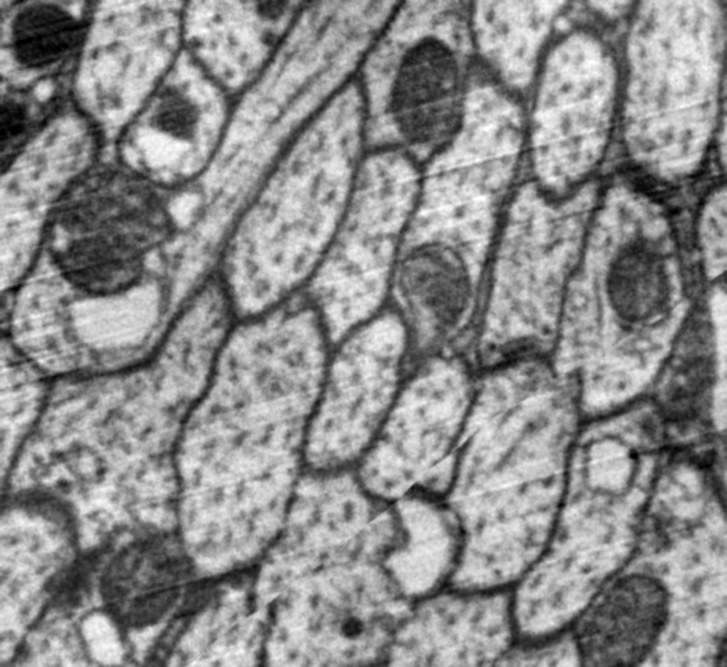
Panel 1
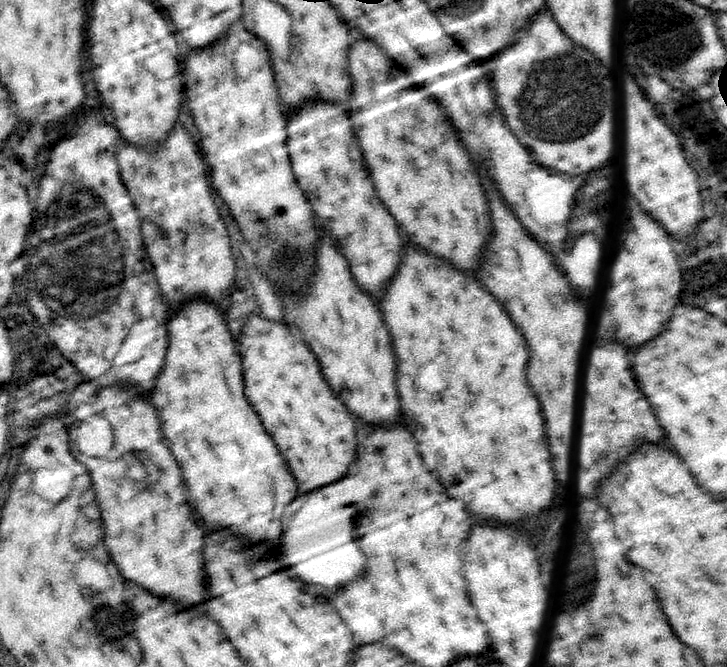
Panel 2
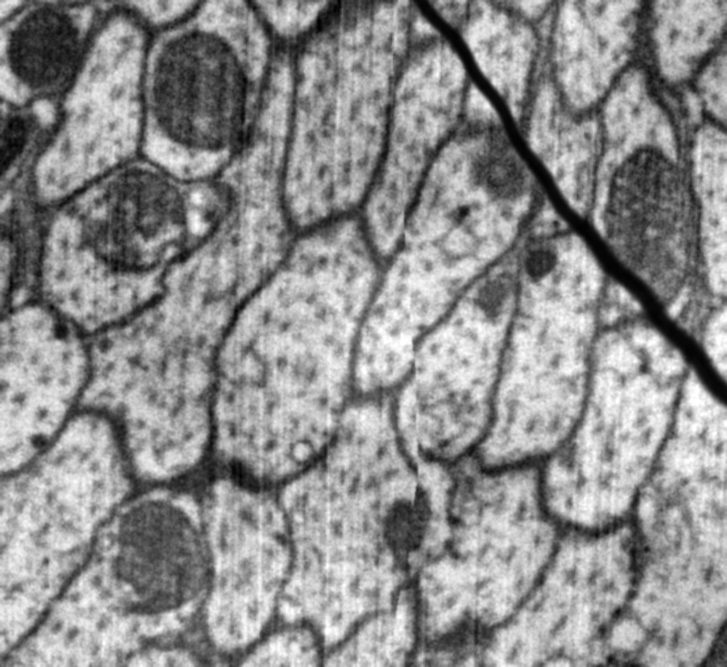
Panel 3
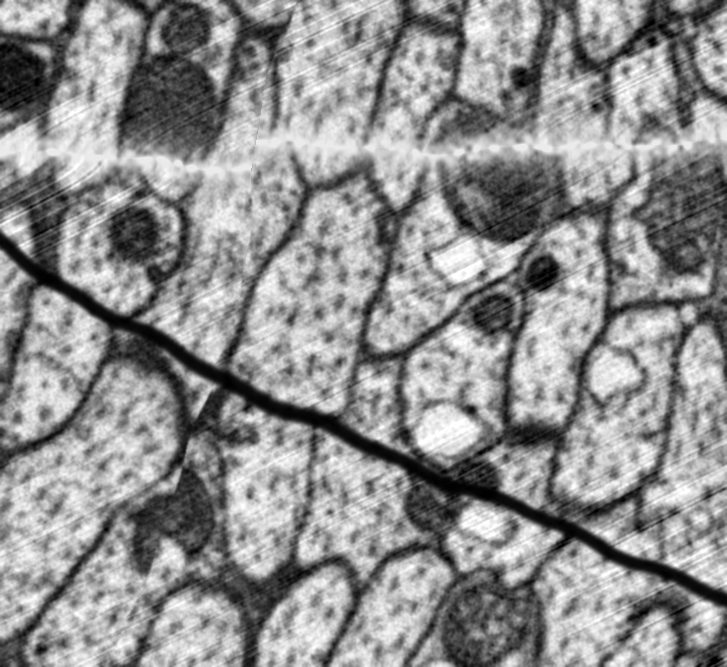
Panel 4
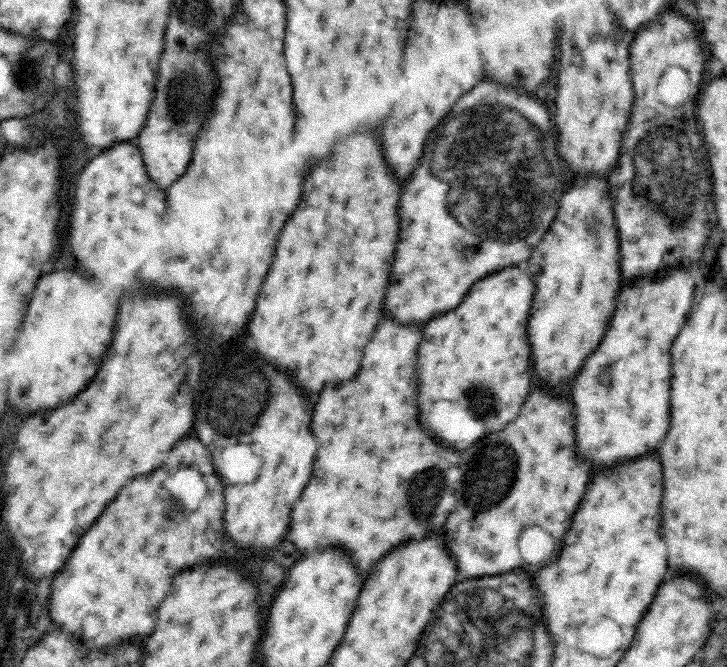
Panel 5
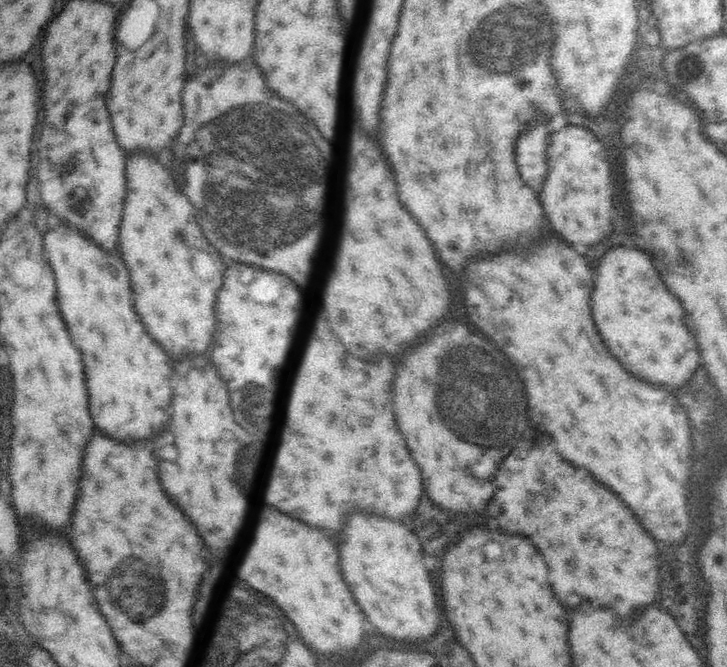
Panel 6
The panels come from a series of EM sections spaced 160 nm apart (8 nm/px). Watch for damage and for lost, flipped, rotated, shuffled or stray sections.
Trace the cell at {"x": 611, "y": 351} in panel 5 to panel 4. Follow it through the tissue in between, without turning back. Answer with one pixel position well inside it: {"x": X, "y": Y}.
{"x": 618, "y": 435}

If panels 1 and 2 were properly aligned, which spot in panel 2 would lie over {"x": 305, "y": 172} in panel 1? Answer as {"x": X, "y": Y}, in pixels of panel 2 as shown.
{"x": 425, "y": 165}

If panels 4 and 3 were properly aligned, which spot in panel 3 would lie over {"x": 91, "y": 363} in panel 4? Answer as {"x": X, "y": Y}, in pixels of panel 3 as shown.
{"x": 82, "y": 370}

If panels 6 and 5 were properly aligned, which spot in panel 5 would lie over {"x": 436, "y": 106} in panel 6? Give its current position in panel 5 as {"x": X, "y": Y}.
{"x": 253, "y": 118}

